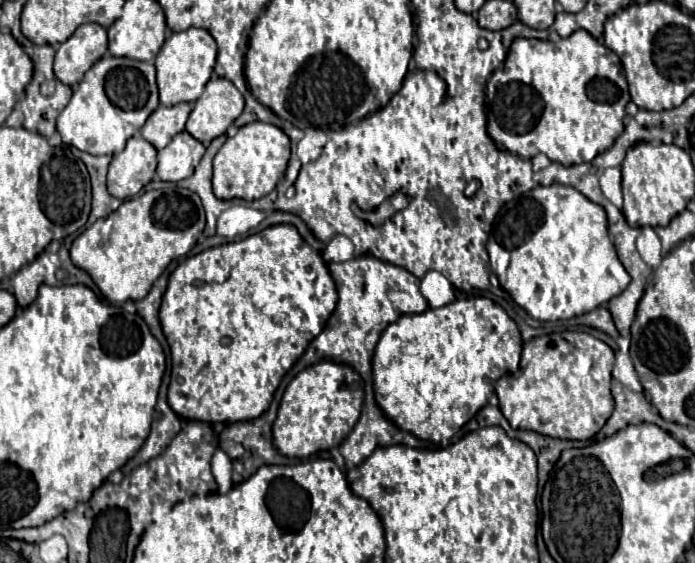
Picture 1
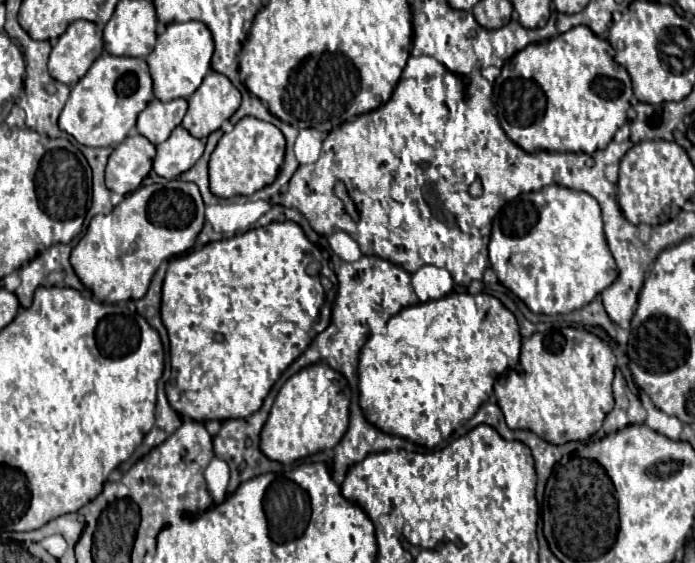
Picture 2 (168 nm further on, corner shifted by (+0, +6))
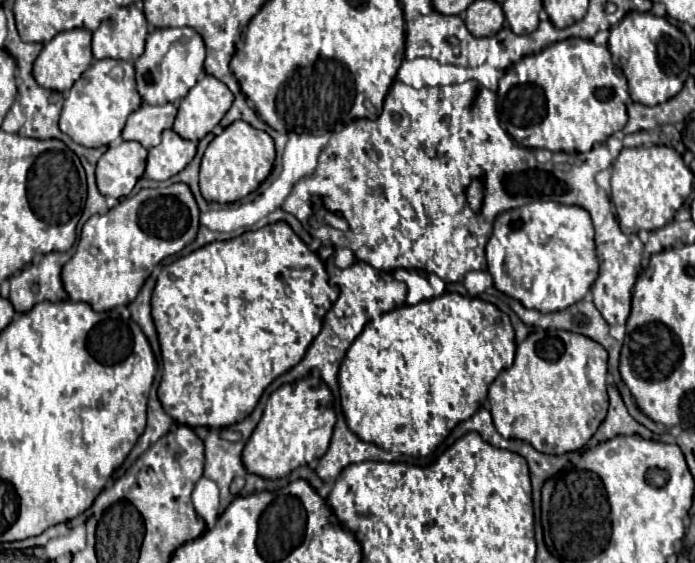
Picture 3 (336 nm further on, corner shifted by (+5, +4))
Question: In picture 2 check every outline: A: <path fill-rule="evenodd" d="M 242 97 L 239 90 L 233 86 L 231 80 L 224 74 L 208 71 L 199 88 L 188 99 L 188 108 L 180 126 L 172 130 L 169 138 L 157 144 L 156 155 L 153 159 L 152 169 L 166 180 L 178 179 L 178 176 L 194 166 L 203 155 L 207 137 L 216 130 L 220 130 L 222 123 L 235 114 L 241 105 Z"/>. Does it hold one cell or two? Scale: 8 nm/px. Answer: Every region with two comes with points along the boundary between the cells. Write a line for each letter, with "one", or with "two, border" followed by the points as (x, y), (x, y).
A: two, border (181, 125), (192, 135), (204, 141)

